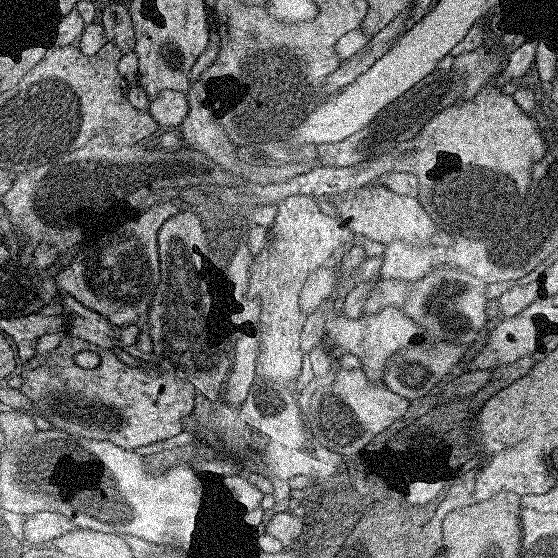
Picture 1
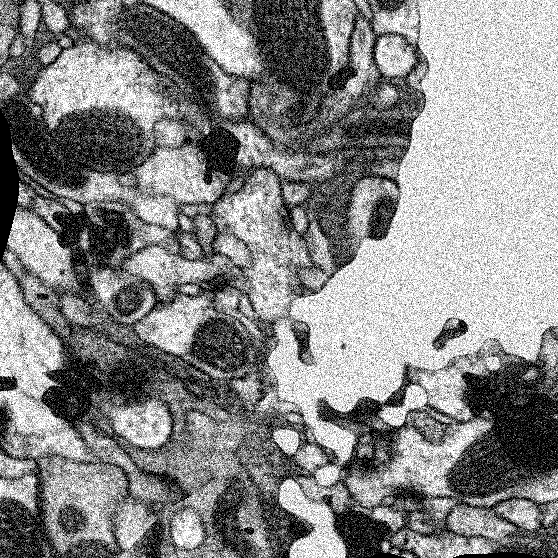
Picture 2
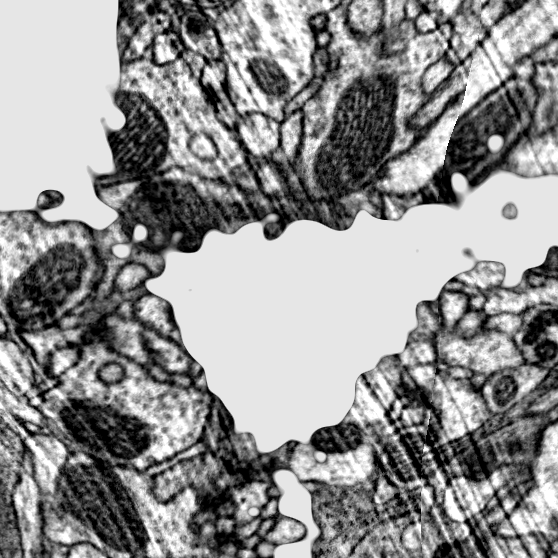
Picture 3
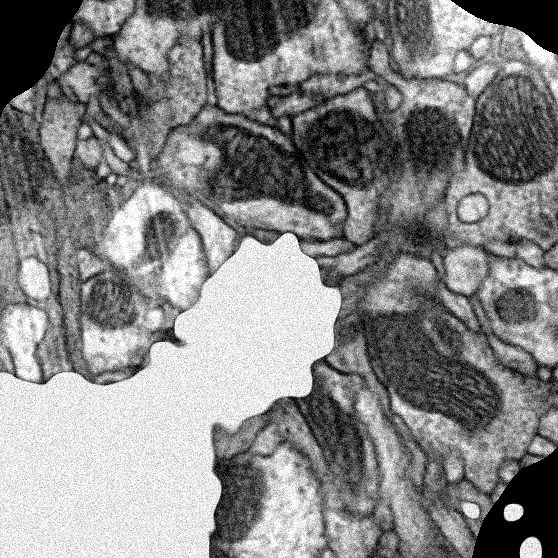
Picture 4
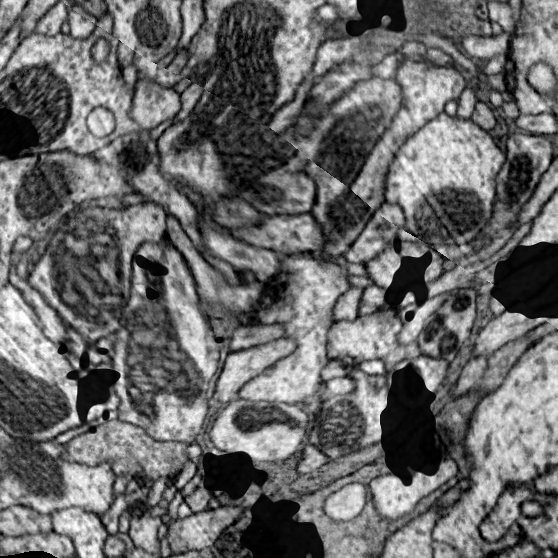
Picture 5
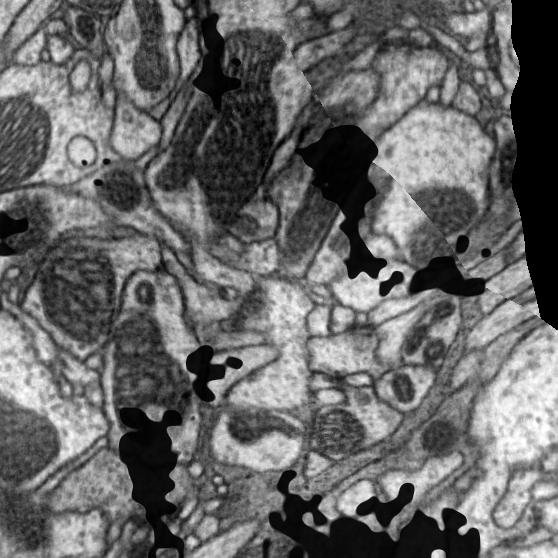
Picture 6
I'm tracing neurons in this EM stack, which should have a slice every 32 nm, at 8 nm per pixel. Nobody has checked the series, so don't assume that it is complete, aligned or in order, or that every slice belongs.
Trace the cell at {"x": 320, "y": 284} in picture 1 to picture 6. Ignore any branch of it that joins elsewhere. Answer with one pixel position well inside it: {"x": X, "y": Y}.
{"x": 319, "y": 323}

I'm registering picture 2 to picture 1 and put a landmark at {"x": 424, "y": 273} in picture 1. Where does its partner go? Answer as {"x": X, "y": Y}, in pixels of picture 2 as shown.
{"x": 138, "y": 213}

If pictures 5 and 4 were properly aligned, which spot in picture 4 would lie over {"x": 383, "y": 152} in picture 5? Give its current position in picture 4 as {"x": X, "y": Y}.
{"x": 318, "y": 464}

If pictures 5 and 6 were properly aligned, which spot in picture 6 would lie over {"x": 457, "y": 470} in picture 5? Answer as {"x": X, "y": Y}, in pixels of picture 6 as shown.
{"x": 463, "y": 460}

